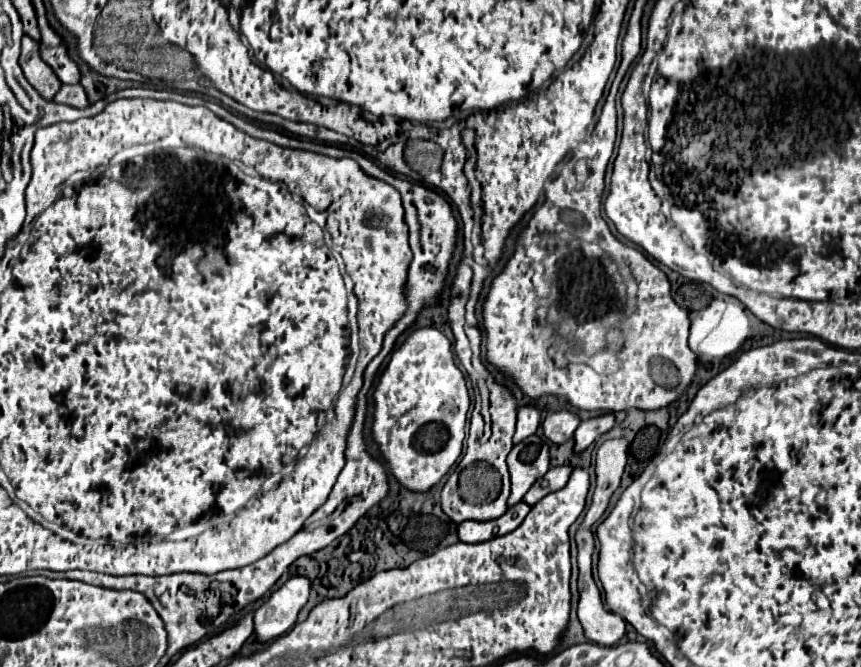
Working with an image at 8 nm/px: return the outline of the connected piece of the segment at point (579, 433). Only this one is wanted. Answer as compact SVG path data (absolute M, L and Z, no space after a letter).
M602 414L602 416L596 416L596 418L584 420L584 422L578 426L578 430L574 432L574 440L576 440L574 450L576 450L576 452L586 450L600 434L608 432L614 424L616 424L614 414Z

